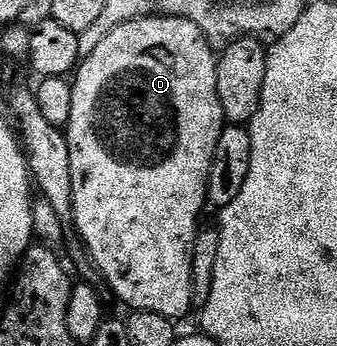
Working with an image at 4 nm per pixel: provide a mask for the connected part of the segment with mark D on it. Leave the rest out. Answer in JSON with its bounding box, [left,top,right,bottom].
[64,16,227,320]

